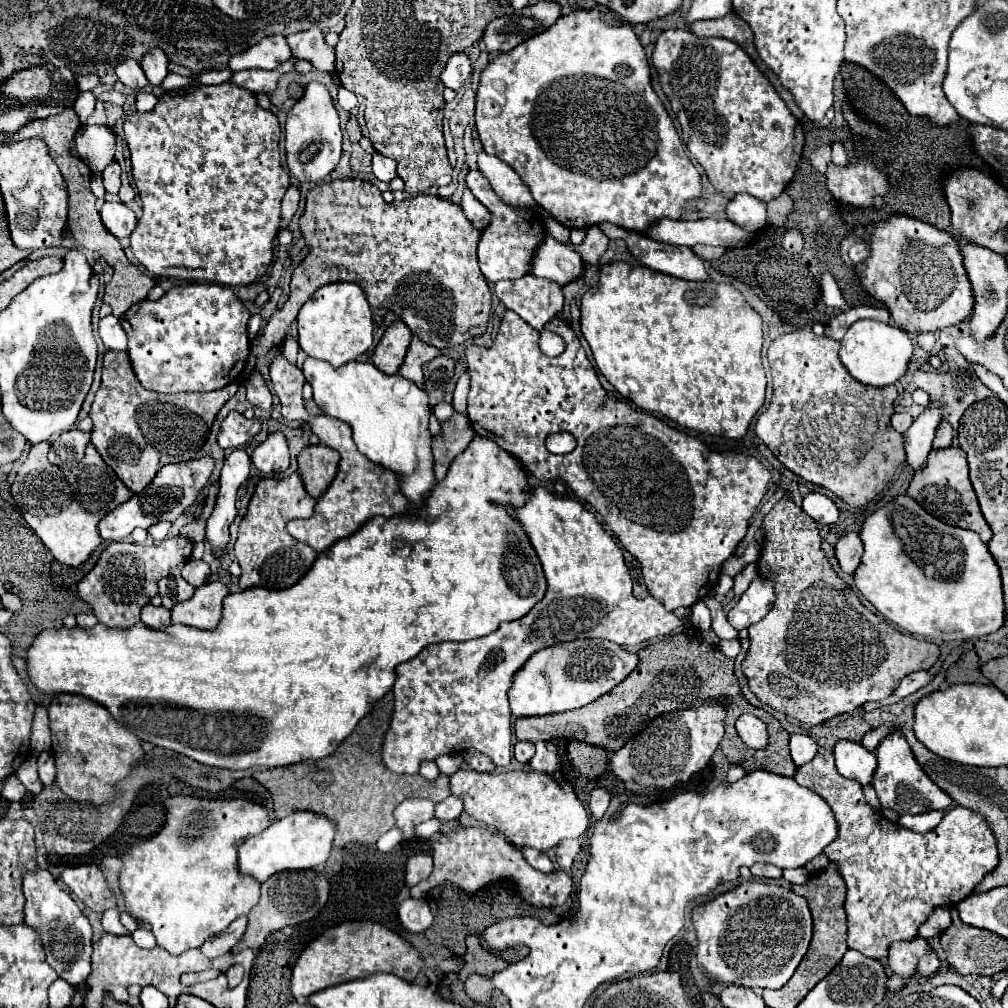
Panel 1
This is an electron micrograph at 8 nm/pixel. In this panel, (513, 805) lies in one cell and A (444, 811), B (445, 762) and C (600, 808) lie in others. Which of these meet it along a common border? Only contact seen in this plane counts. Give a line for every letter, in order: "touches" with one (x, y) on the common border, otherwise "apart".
A: touches (459, 798)
B: touches (456, 770)
C: touches (589, 813)

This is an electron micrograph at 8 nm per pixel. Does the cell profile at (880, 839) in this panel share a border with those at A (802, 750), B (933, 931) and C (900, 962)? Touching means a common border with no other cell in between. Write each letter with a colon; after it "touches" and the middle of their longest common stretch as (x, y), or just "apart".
A: touches (810, 760)
B: touches (929, 916)
C: touches (898, 942)

